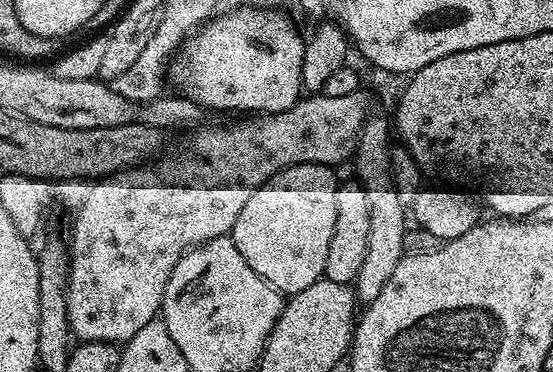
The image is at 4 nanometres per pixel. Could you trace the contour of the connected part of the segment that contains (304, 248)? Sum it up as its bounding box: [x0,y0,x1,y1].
[231,164,339,294]

